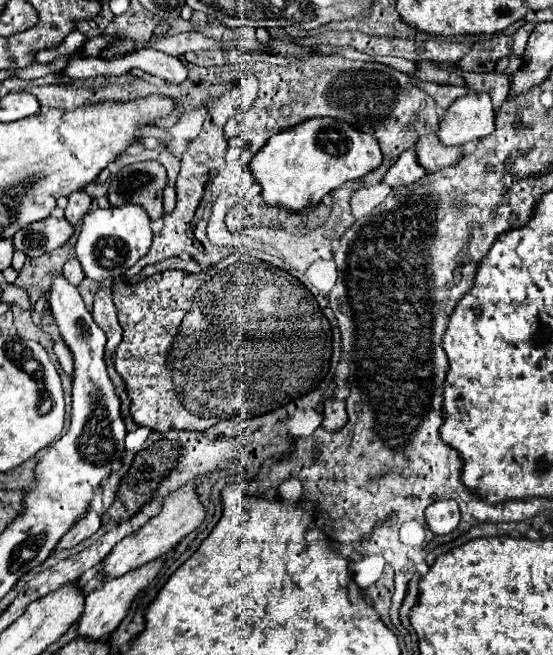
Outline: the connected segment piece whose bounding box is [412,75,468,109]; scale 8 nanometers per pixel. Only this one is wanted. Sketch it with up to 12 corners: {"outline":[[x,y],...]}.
{"outline":[[412,75],[412,85],[424,89],[438,107],[448,109],[466,87],[426,83]]}

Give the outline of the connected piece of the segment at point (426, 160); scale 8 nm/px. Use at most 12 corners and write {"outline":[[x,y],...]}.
{"outline":[[436,133],[420,137],[414,149],[426,171],[452,167],[462,147],[440,145]]}

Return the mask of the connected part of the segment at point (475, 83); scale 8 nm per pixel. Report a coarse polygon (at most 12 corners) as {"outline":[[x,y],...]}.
{"outline":[[454,63],[434,65],[488,93],[496,111],[510,95],[506,73],[468,73]]}

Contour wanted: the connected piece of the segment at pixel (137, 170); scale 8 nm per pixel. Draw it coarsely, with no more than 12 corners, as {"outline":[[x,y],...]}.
{"outline":[[156,161],[124,167],[108,187],[112,207],[140,205],[164,215],[166,169]]}

